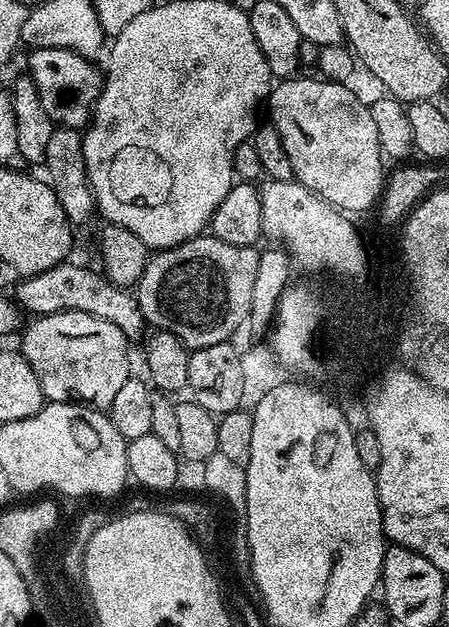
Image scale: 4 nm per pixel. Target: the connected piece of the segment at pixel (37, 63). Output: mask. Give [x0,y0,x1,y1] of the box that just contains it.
[27,47,102,130]

